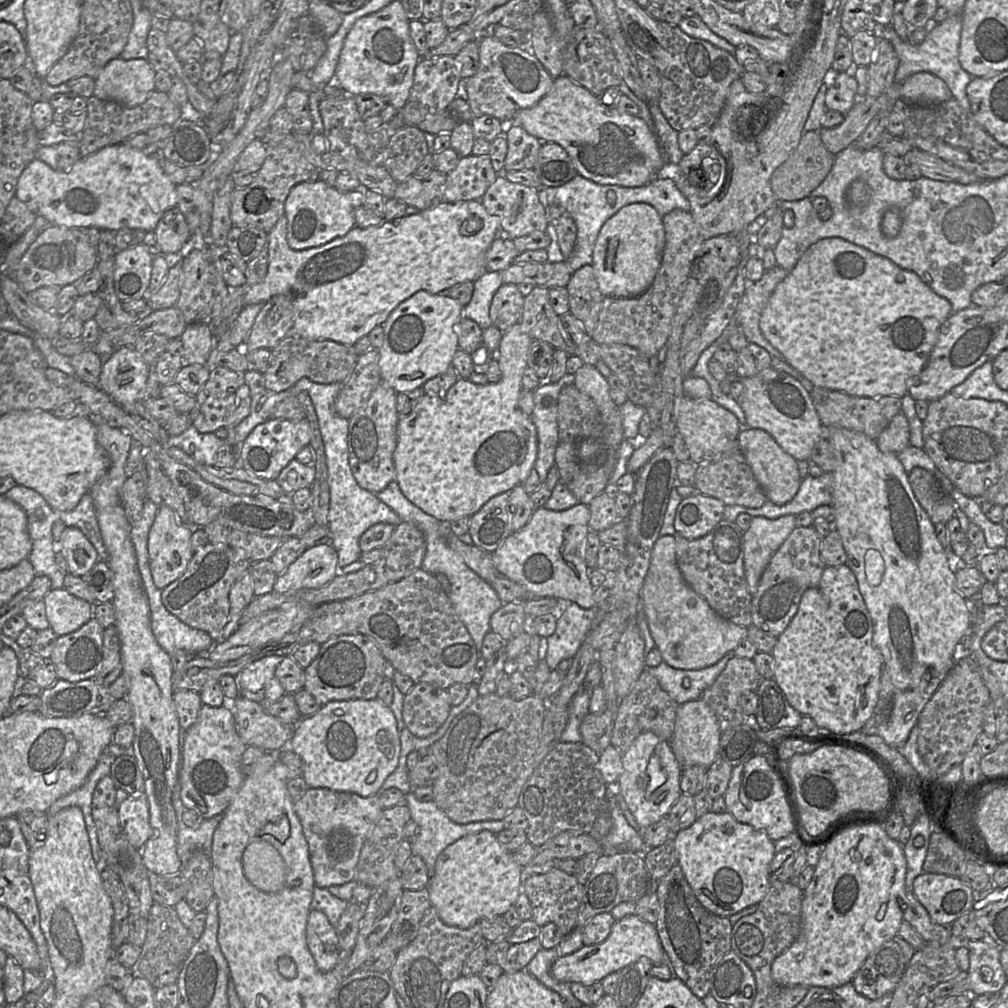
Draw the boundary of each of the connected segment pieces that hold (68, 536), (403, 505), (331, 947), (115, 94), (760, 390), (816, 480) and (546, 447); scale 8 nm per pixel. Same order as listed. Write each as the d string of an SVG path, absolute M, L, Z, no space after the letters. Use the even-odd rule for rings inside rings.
M66 527L59 550L68 563L68 573L83 577L99 560L98 553L93 544L77 527Z
M396 481L390 482L376 496L380 501L389 506L402 521L414 524L424 534L427 548L421 569L432 575L444 574L447 577L450 583L450 601L457 616L467 628L479 652L479 657L481 657L480 650L484 636L491 631L490 618L503 604L497 592L489 582L470 569L462 556L448 545L447 539L451 533L448 527L448 523L450 522L439 521L411 503L404 496Z
M319 910L309 912L306 925L306 942L317 968L321 972L326 973L335 968L341 951L336 928L331 925L327 916Z
M112 59L95 80L94 96L128 108L139 106L155 91L155 75L148 60Z
M772 367L753 377L740 377L744 391L735 400L743 409L746 425L740 423L740 431L750 428L763 429L780 447L796 460L810 460L814 445L824 437L826 429L811 399L802 384L787 373Z
M823 472L819 477L807 475L802 479L795 497L784 505L776 505L769 500L760 508L747 508L740 505L726 505L724 519L734 522L740 513L776 519L784 515L798 515L812 512L821 505L831 505L834 482L833 472Z
M566 373L558 382L556 383L545 383L542 381L540 385L533 390L533 401L534 409L530 416L532 422L536 426L537 430L537 440L538 440L538 453L537 458L534 463L534 468L536 469L540 482L545 482L546 477L550 468L555 464L555 451L559 444L559 431L558 431L558 396L563 387L567 385L574 384L575 375L571 373ZM546 396L551 396L553 402L550 406L545 406L543 404L543 399Z

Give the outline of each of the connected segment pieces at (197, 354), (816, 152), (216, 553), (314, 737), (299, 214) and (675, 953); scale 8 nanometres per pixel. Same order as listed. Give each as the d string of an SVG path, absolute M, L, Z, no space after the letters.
M208 321L190 324L180 336L184 365L206 365L215 340Z
M819 131L804 132L790 157L771 175L770 184L774 195L782 201L797 201L809 197L831 171L834 159L835 155L825 147Z
M207 543L194 553L185 572L162 590L162 602L166 609L183 623L205 631L216 643L222 642L222 631L228 621L230 612L230 589L243 572L250 571L251 565L252 562L243 549L224 544Z
M376 699L328 702L296 724L287 746L303 762L302 777L309 788L350 792L361 797L378 795L385 779L396 769L400 734L390 706Z
M321 180L306 181L291 188L285 201L287 218L287 242L293 250L305 250L322 246L335 238L346 235L355 227L355 210L363 205L362 188L340 192Z
M676 863L658 881L656 894L659 912L654 923L674 976L680 978L698 998L710 992L710 972L732 950L733 925L728 916L719 916L704 908L688 884L681 866Z

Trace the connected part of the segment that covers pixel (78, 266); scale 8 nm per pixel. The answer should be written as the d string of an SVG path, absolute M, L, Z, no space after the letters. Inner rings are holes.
M50 225L39 234L20 259L14 280L27 293L43 286L63 287L73 284L95 269L98 261L98 248L87 241L81 229Z

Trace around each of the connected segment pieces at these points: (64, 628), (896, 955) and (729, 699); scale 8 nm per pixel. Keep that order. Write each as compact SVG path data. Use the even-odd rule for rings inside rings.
M64 588L52 589L43 599L50 628L60 637L86 624L94 613L94 606Z
M888 940L865 960L852 984L862 996L871 1000L893 993L908 967L900 946Z
M734 655L715 682L703 691L700 699L715 712L721 734L749 718L740 706L740 697L745 691L756 691L762 679L753 659Z

